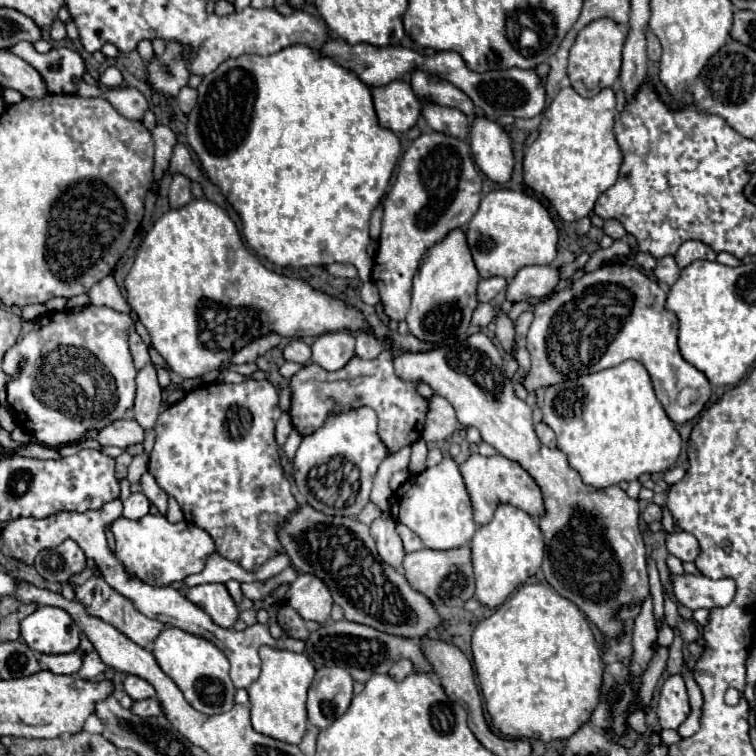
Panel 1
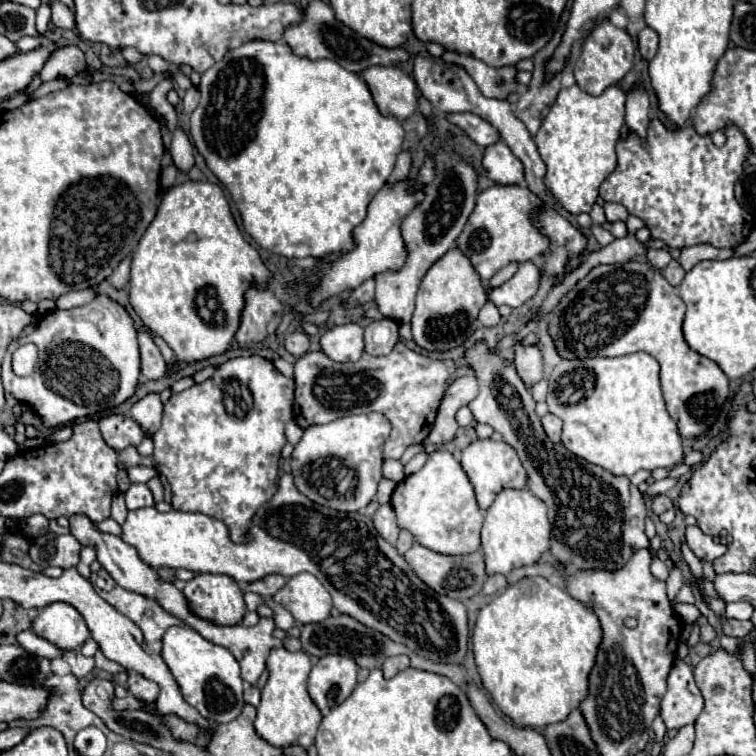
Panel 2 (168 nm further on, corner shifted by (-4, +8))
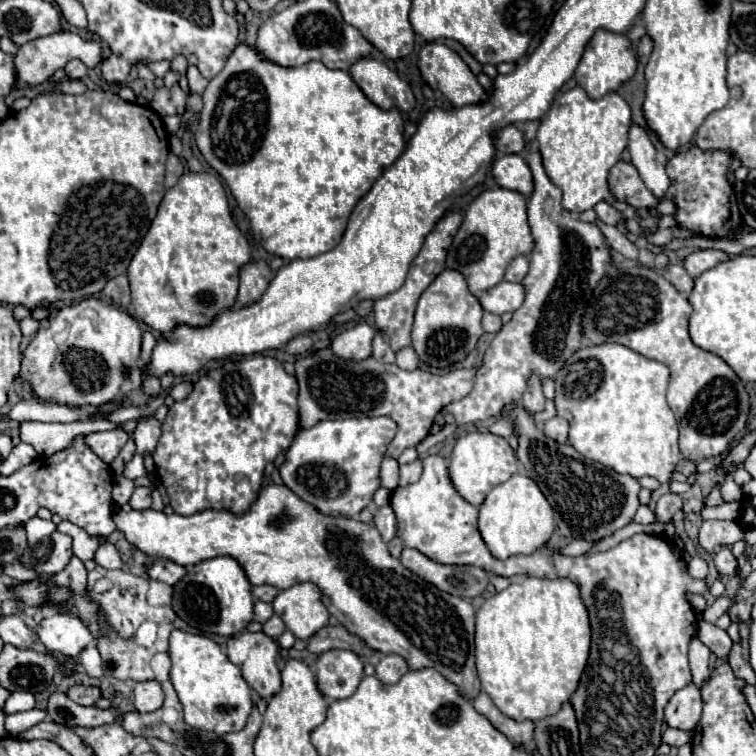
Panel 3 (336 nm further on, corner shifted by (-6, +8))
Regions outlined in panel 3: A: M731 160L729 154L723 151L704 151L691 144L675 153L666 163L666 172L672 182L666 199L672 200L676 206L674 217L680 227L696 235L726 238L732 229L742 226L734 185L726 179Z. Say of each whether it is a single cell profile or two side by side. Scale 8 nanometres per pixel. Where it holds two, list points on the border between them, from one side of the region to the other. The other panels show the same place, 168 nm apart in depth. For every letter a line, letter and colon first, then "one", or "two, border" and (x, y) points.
A: one

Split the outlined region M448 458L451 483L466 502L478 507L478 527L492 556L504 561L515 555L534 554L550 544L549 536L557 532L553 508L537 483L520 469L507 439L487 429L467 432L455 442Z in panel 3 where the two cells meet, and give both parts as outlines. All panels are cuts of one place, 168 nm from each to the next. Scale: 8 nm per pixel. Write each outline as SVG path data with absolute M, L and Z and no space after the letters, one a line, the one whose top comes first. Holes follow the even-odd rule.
M483 429L483 432L467 432L461 436L448 458L448 474L453 487L466 502L475 507L481 506L493 487L509 480L520 469L516 452L509 446L507 439L491 434L487 429Z
M521 469L488 492L478 507L478 527L489 552L501 561L515 555L534 554L549 545L549 536L557 532L553 508L537 483Z

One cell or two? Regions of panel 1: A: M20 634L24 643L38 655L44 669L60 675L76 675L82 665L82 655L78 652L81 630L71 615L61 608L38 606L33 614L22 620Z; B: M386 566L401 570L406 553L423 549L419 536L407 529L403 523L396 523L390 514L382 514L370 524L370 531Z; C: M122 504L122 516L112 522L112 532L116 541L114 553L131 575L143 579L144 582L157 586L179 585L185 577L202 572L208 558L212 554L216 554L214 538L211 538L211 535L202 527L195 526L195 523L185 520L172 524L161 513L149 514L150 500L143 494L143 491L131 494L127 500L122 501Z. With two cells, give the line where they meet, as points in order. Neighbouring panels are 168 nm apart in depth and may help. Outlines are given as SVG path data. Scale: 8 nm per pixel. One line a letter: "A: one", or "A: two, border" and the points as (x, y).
A: two, border (77, 651), (66, 653), (39, 652), (37, 654)
B: two, border (396, 523), (395, 528), (405, 553)
C: two, border (147, 514), (137, 519), (122, 517)

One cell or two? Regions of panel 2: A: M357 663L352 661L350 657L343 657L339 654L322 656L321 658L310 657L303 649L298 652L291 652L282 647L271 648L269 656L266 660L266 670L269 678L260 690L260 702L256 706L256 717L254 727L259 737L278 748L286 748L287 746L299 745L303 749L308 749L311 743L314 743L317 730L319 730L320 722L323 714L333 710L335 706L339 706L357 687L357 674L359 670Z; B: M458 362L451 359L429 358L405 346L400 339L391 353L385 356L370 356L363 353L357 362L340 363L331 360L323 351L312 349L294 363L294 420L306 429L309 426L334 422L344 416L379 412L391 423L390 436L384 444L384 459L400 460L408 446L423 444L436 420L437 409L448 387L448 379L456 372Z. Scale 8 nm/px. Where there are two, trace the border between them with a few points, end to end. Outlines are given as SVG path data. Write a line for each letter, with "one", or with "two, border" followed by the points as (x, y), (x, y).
A: two, border (313, 661), (307, 676), (307, 691), (310, 699), (323, 713)
B: one

